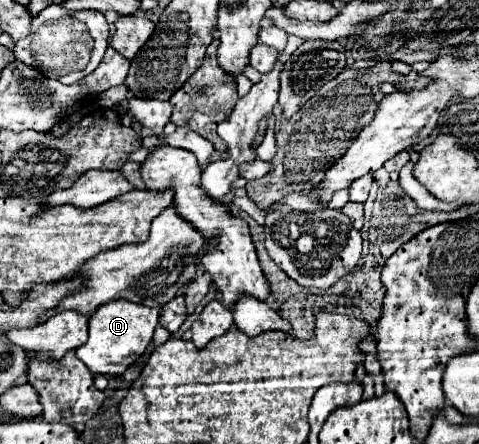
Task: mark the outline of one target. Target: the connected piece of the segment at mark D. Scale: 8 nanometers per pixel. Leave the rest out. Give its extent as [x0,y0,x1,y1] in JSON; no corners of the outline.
[76,299,160,375]

